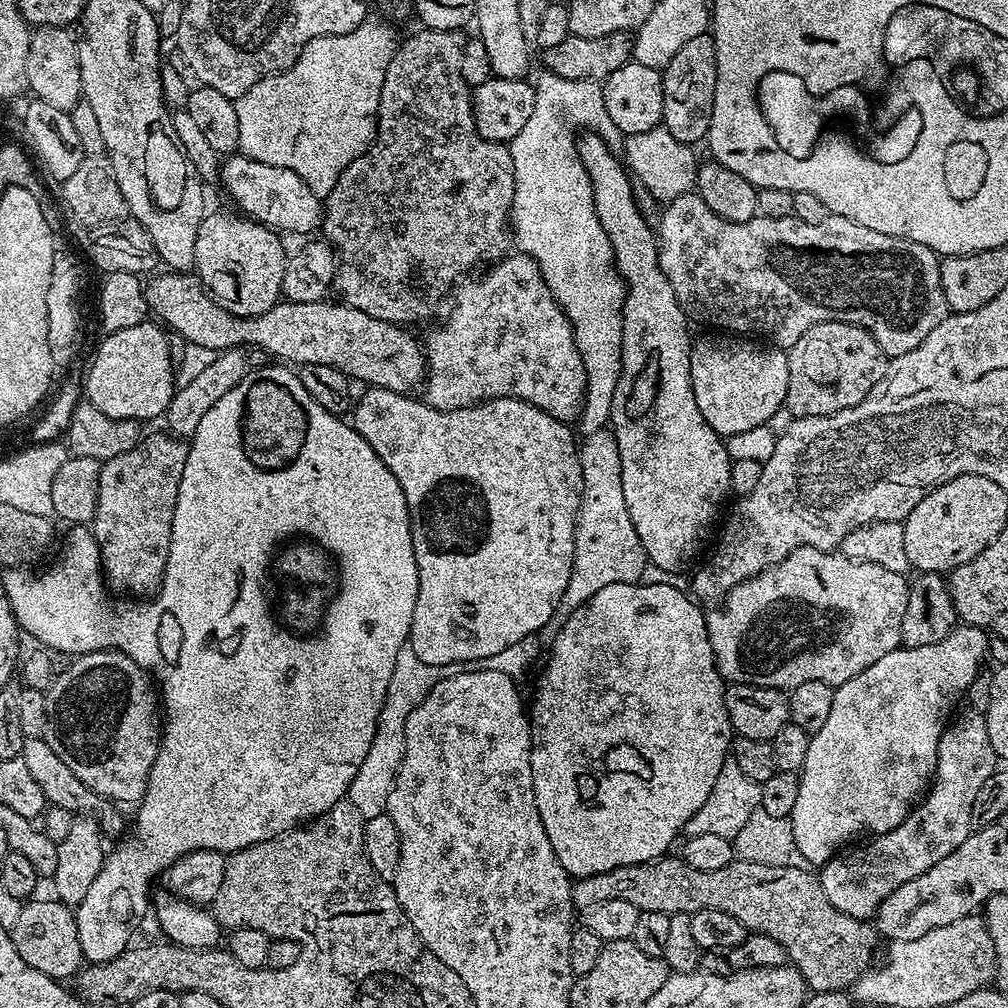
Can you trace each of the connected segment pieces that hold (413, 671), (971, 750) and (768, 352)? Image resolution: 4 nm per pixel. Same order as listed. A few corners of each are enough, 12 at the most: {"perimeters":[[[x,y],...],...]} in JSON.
{"perimeters":[[[398,650],[374,742],[346,797],[365,820],[387,813],[406,754],[406,718],[459,664]],[[984,713],[938,742],[935,777],[908,817],[819,869],[826,898],[871,921],[898,886],[974,831],[997,771]],[[740,334],[697,339],[694,402],[721,438],[785,407],[788,354]]]}

